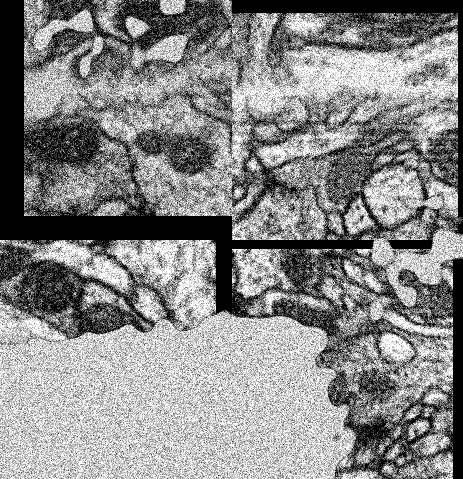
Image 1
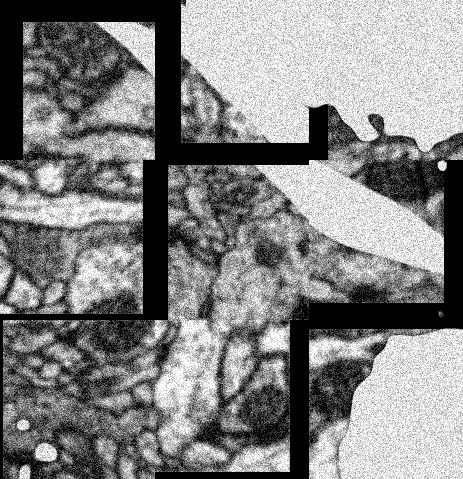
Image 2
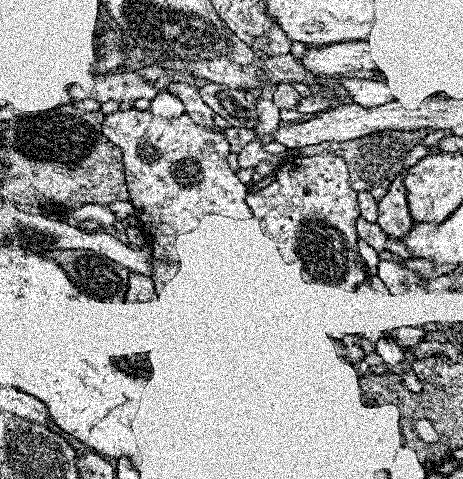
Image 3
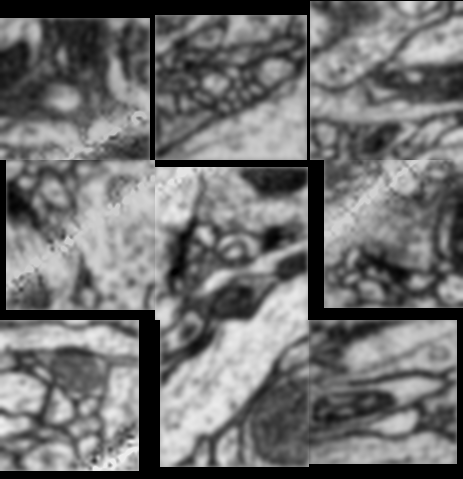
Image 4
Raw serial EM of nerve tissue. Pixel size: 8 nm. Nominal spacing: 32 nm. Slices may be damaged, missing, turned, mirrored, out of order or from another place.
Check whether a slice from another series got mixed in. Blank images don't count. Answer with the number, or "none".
none

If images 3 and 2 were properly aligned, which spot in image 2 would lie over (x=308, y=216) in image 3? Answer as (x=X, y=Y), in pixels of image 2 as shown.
(x=128, y=286)

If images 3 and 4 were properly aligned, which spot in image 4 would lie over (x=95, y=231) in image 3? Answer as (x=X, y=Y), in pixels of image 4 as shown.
(x=233, y=260)

